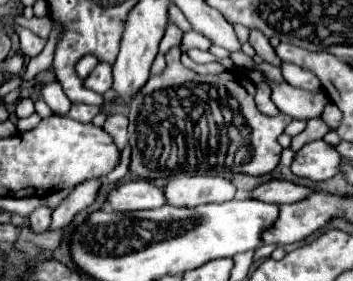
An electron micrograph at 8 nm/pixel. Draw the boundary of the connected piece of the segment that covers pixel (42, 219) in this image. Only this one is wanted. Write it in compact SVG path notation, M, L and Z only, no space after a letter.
M40 205L38 209L34 209L30 213L30 227L36 231L36 233L42 233L50 227L50 221L52 221L52 209L48 205Z

